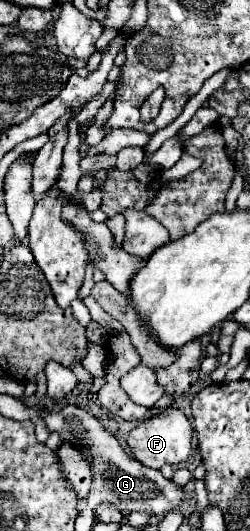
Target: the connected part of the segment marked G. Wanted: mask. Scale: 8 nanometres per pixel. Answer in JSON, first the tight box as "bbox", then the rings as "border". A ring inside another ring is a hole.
{"bbox":[43,405,197,515],"border":[[[65,405],[61,411],[43,411],[43,421],[49,433],[57,433],[63,443],[81,447],[81,455],[89,459],[89,467],[93,473],[93,487],[87,497],[89,511],[93,511],[101,503],[113,503],[125,515],[131,511],[149,511],[151,515],[157,515],[171,511],[173,507],[183,507],[185,503],[185,509],[189,509],[189,513],[195,513],[197,507],[189,507],[189,503],[195,503],[193,495],[185,487],[179,487],[171,479],[165,479],[161,471],[137,463],[137,459],[129,455],[119,439],[113,437],[87,409],[79,405]]]}

